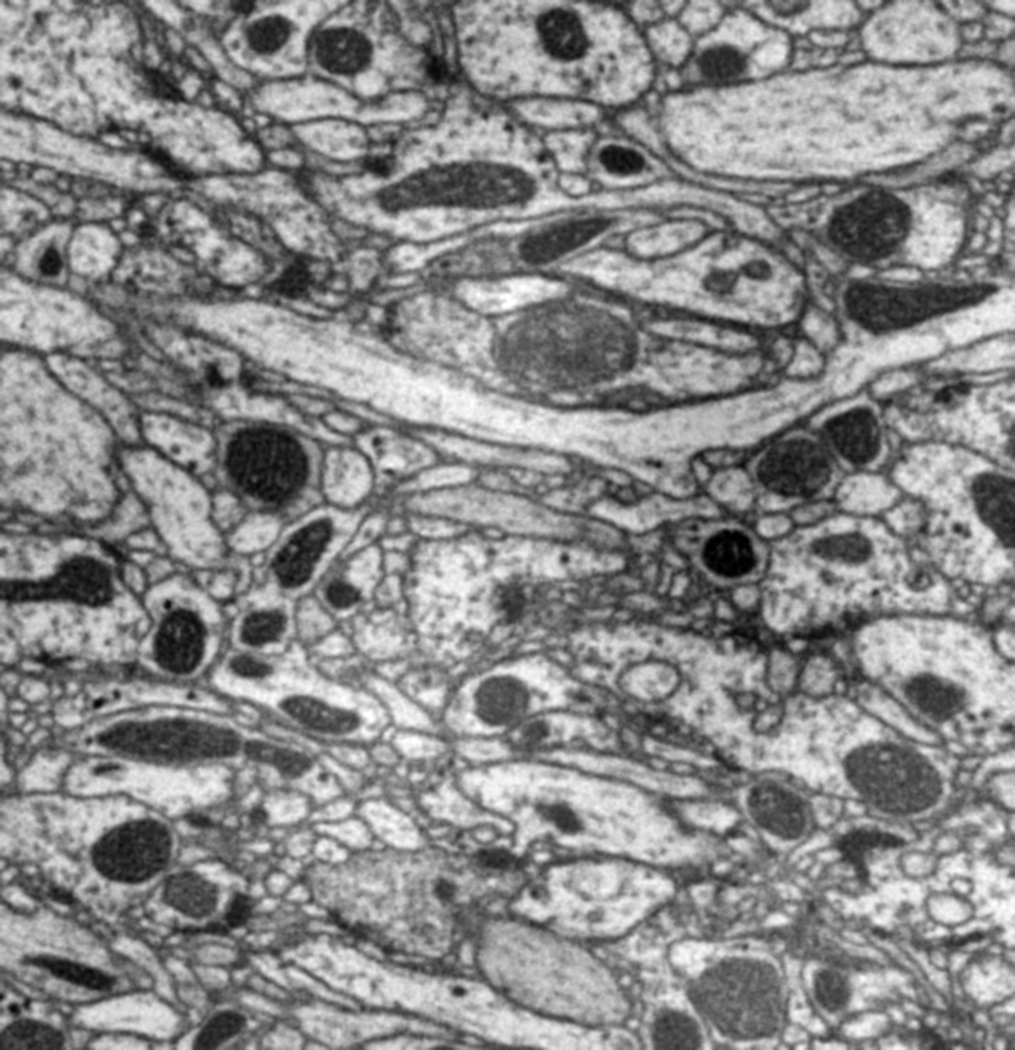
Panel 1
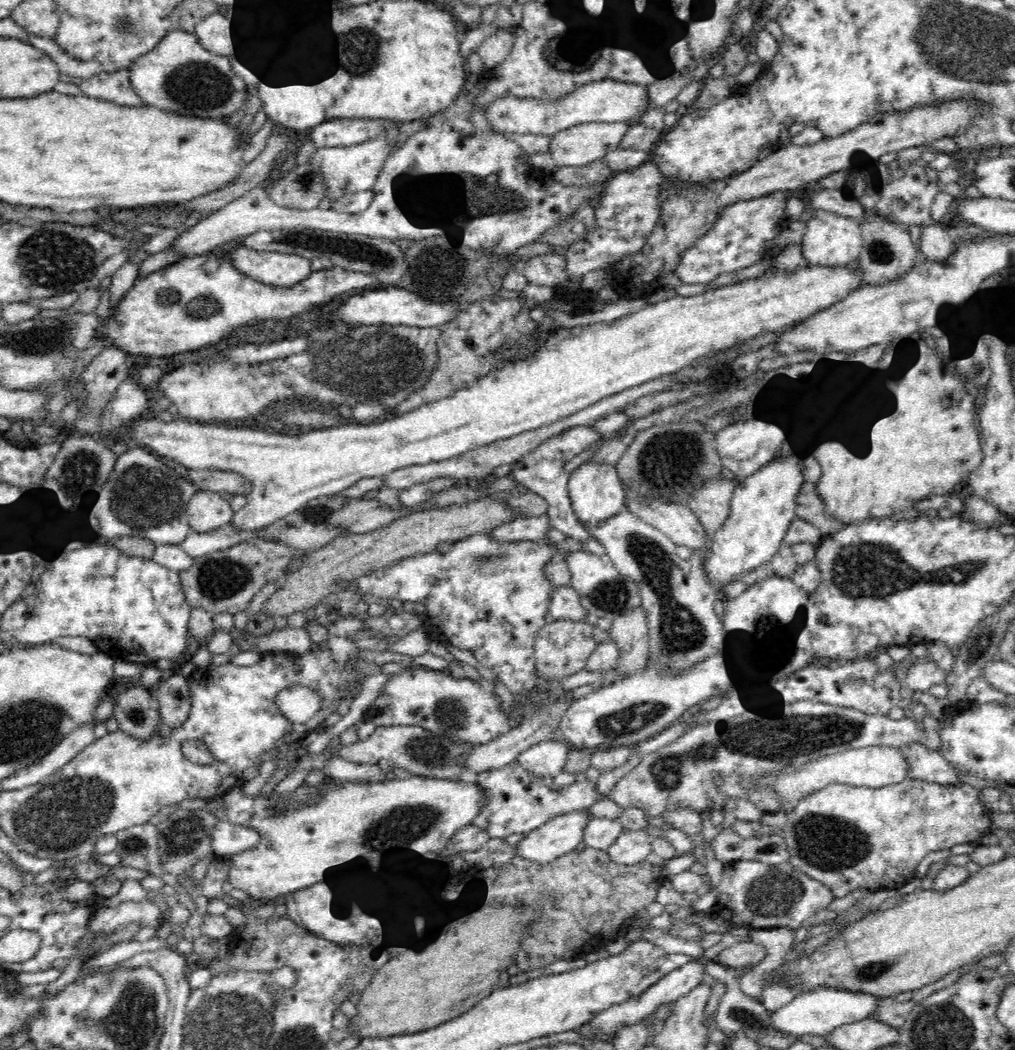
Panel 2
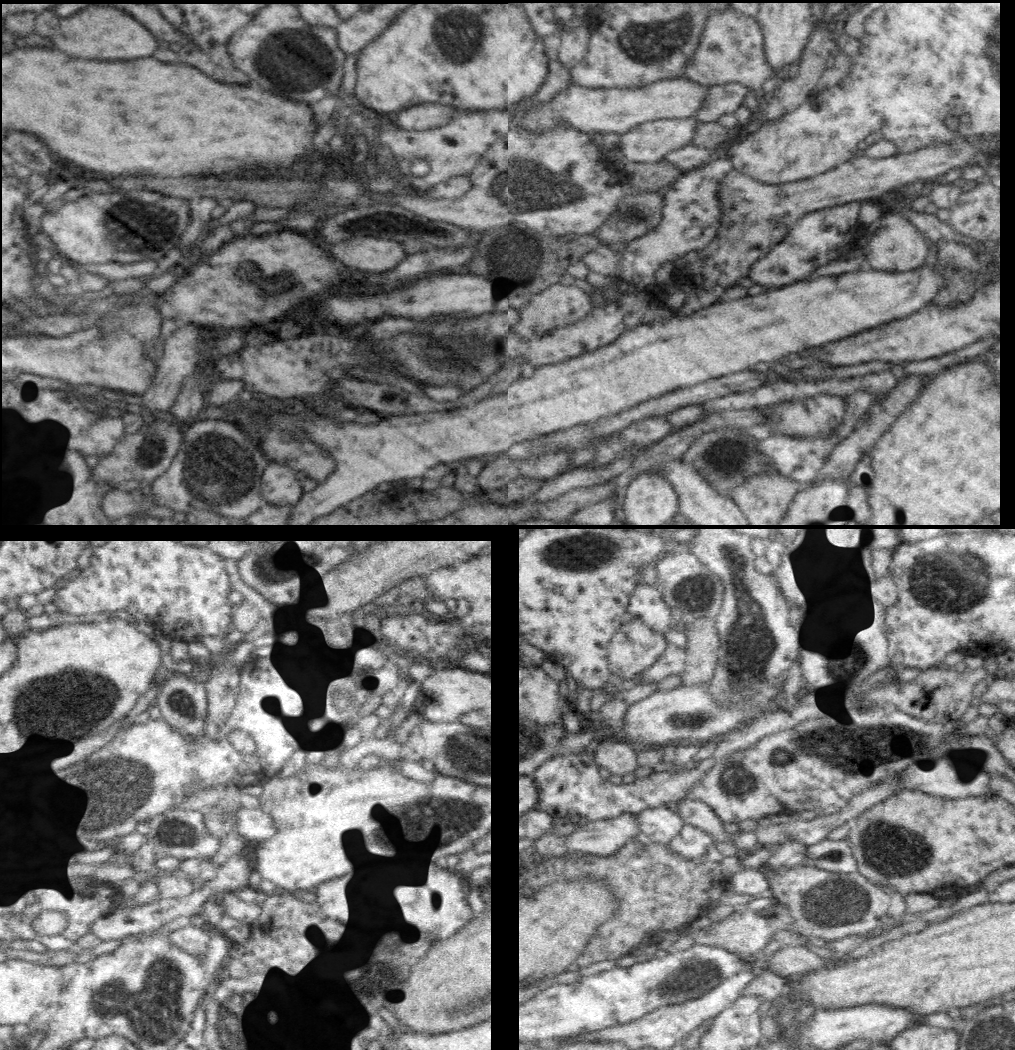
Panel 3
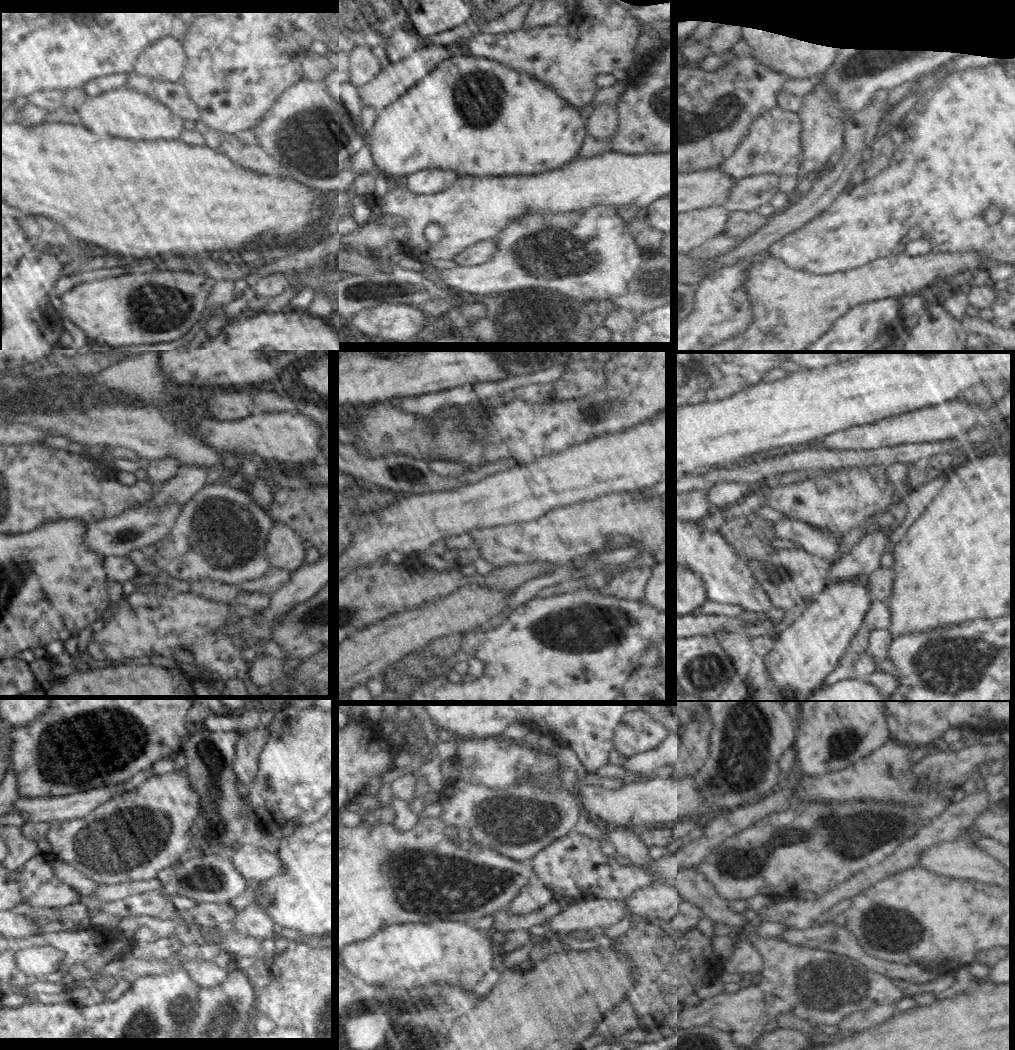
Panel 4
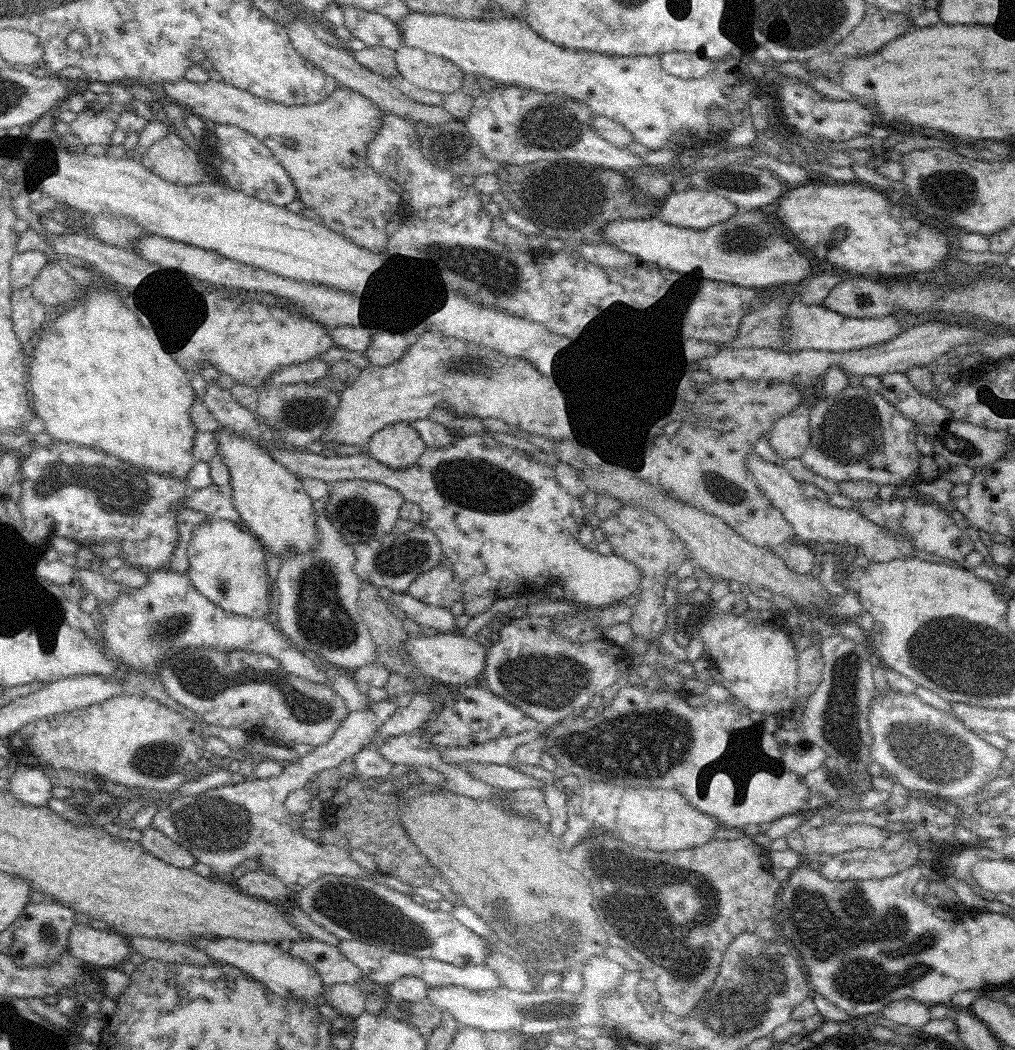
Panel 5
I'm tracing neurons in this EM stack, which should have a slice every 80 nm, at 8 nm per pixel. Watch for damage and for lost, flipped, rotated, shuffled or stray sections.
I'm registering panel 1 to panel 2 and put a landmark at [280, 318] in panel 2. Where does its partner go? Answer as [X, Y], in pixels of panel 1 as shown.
[651, 296]

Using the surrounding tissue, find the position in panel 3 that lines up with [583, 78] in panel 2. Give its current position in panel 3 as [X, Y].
[662, 75]

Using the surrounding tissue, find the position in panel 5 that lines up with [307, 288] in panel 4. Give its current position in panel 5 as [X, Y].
[801, 161]

